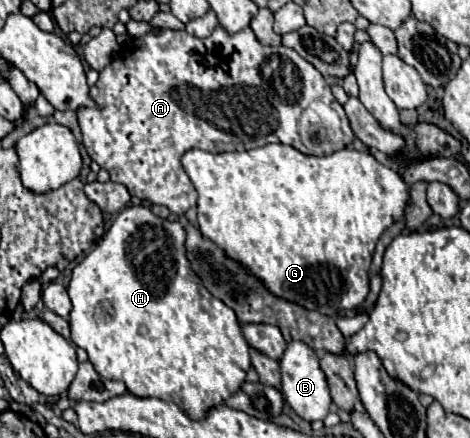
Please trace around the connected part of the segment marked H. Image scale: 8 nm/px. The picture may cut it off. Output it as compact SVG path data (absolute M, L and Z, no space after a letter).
M144 206L124 208L102 242L72 270L68 284L72 300L70 340L88 352L88 360L102 378L122 380L134 396L174 402L190 418L204 418L212 406L222 404L242 386L250 368L250 356L234 310L214 298L190 268L184 246L186 226L188 220L184 216L176 222L164 218L162 232L162 218L154 216L152 210Z

